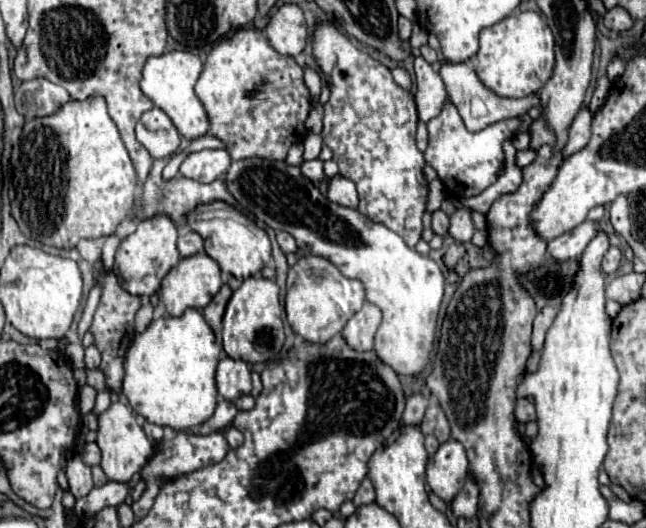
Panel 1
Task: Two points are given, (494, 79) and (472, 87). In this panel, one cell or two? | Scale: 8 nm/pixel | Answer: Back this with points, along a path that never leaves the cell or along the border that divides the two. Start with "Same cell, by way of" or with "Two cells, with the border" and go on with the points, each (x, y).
Two cells, with the border (473, 63), (483, 85), (501, 97), (520, 99), (538, 94)

